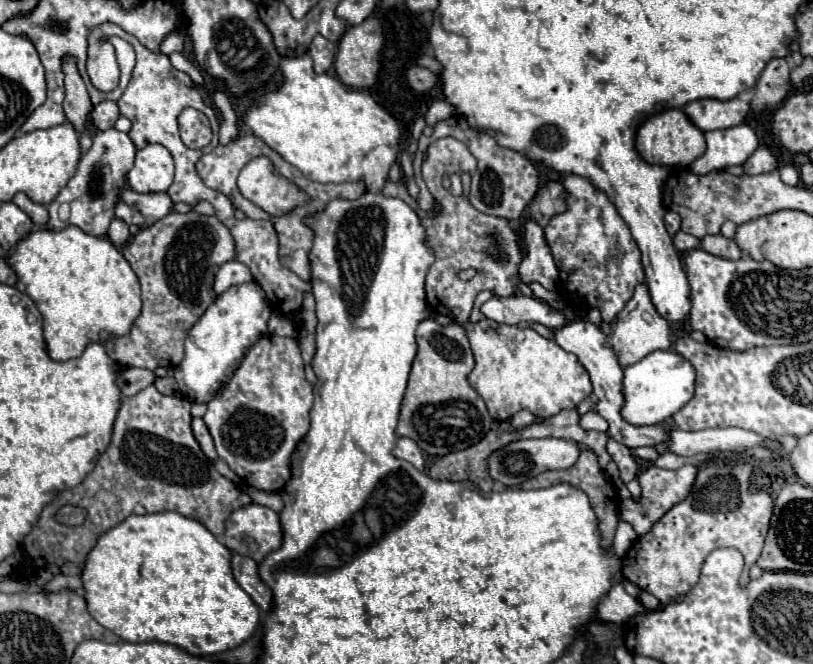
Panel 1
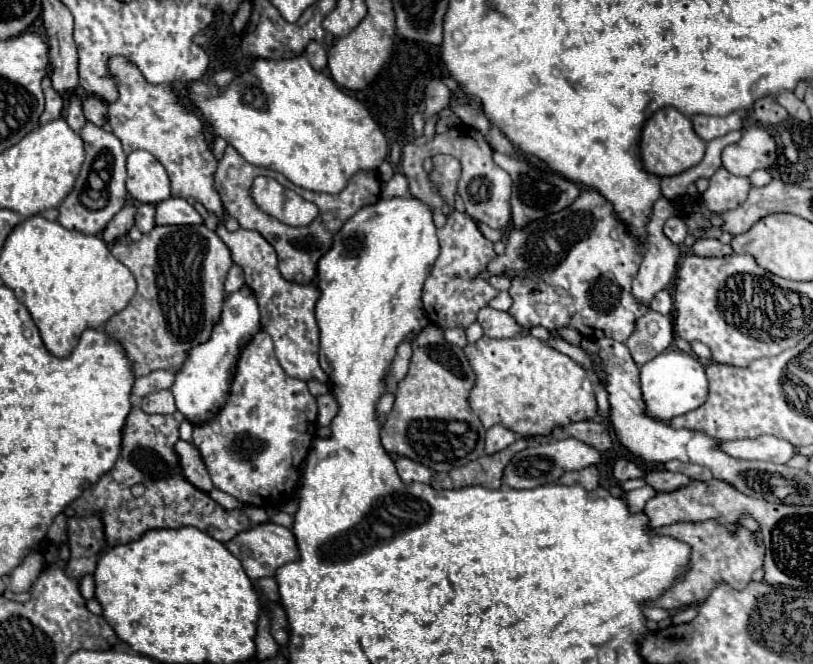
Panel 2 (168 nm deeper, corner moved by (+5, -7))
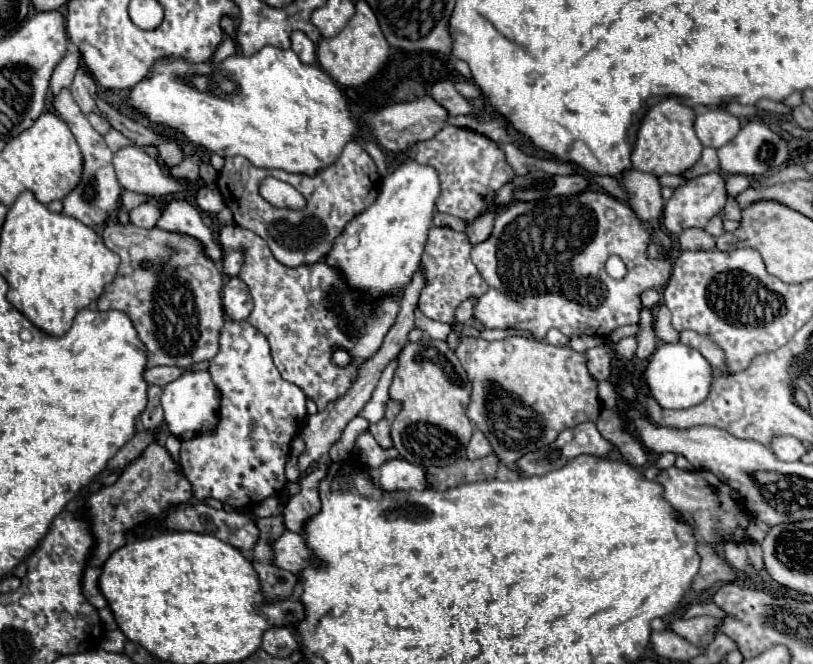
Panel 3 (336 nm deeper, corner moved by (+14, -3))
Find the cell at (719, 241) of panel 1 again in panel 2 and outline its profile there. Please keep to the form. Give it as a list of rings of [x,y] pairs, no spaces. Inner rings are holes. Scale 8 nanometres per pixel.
[[[709,237],[697,239],[691,249],[695,255],[701,255],[701,257],[723,257],[733,253],[731,245],[723,245],[719,239],[709,239]]]

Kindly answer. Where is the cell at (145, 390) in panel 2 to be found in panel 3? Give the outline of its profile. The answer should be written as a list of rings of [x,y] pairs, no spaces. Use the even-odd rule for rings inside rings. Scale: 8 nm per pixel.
[[[152,367],[152,369],[146,369],[144,371],[144,379],[150,383],[150,385],[158,385],[158,387],[164,387],[166,383],[174,381],[176,377],[180,377],[186,369],[174,369],[174,367]]]

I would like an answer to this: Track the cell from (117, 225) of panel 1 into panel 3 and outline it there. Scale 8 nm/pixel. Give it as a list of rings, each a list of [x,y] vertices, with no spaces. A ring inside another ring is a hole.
[[[124,191],[122,197],[120,197],[120,207],[122,207],[126,213],[130,213],[134,207],[138,207],[140,203],[146,203],[148,199],[150,199],[150,197],[142,197],[142,195],[138,195],[138,193]]]

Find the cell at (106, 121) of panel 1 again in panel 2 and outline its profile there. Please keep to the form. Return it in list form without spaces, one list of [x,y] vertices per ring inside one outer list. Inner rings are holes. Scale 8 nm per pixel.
[[[87,95],[83,99],[83,113],[85,113],[85,119],[103,127],[103,123],[107,121],[107,105],[95,97],[95,95]]]

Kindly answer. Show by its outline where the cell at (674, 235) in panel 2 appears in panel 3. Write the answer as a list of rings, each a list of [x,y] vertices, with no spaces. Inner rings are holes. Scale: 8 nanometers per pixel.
[[[712,171],[712,173],[706,173],[706,175],[700,175],[696,179],[690,179],[684,187],[678,187],[674,197],[666,203],[664,207],[664,219],[662,219],[662,225],[668,233],[682,233],[684,229],[690,229],[690,227],[698,227],[698,229],[704,229],[706,223],[718,215],[718,211],[724,207],[728,199],[728,191],[726,191],[726,179],[720,171]]]

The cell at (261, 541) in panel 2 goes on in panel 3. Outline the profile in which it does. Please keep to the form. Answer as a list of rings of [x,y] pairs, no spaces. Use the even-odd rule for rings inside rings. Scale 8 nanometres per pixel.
[[[284,531],[276,541],[272,541],[272,553],[274,565],[294,575],[312,563],[312,553],[306,549],[300,533]]]

